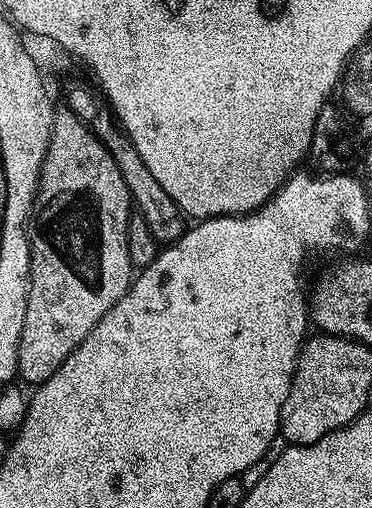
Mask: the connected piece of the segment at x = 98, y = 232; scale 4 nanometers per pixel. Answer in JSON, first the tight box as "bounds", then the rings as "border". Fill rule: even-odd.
{"bounds":[18,109,133,384],"border":[[[59,109],[51,126],[51,140],[39,170],[39,187],[29,216],[31,240],[31,284],[25,305],[25,325],[19,342],[18,378],[24,384],[49,381],[57,369],[89,337],[89,333],[121,301],[133,282],[133,268],[127,248],[127,223],[133,214],[133,200],[117,161],[105,145],[70,109]]]}

